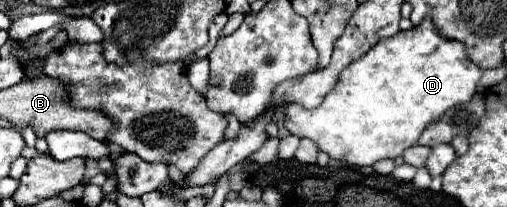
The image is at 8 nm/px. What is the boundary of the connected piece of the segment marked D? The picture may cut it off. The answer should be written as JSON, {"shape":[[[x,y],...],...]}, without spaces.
{"shape":[[[425,20],[407,32],[399,32],[393,38],[377,42],[365,56],[361,56],[341,74],[337,86],[325,96],[319,108],[305,110],[297,104],[287,108],[285,126],[295,136],[315,140],[319,150],[327,152],[331,158],[349,162],[353,166],[373,166],[377,160],[401,156],[405,148],[417,144],[421,132],[433,120],[439,120],[449,108],[469,102],[477,92],[481,76],[483,70],[477,68],[477,64],[471,64],[465,46],[457,40],[441,36],[433,24]]]}

